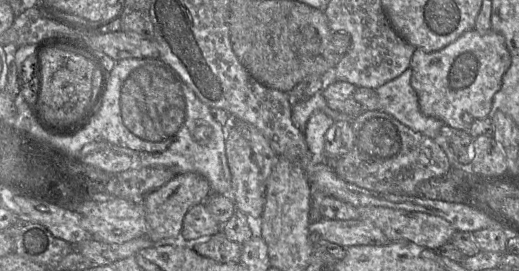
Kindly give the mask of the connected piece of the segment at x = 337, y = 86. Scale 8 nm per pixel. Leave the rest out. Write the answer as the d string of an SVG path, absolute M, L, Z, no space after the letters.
M333 81L322 90L322 95L328 105L334 111L358 117L365 110L354 98L356 86L346 81Z

